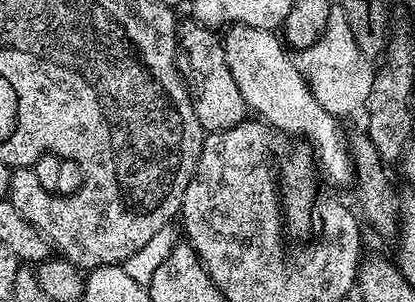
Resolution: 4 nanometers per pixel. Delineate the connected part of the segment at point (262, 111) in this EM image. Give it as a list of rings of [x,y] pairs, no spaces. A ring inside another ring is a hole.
[[[233,24],[229,25],[223,33],[222,43],[228,68],[232,72],[236,86],[238,86],[240,94],[243,95],[247,107],[275,131],[278,129],[288,134],[305,136],[309,144],[307,147],[312,151],[317,167],[323,177],[325,179],[327,177],[336,184],[349,185],[354,179],[354,165],[350,161],[350,152],[346,147],[345,135],[342,136],[340,130],[341,123],[337,117],[328,114],[320,106],[320,102],[316,101],[315,96],[311,94],[306,80],[303,79],[301,72],[297,68],[297,63],[292,56],[288,56],[289,51],[283,41],[274,32],[244,26],[243,24]]]

